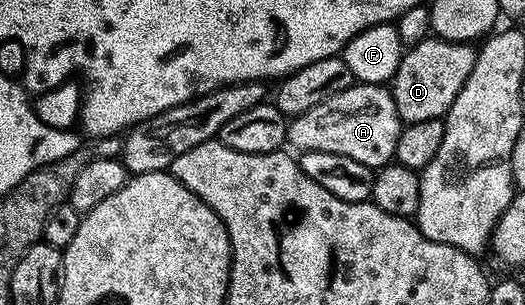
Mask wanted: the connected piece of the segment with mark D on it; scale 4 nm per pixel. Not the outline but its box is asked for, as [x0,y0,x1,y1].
[392,36,478,123]

